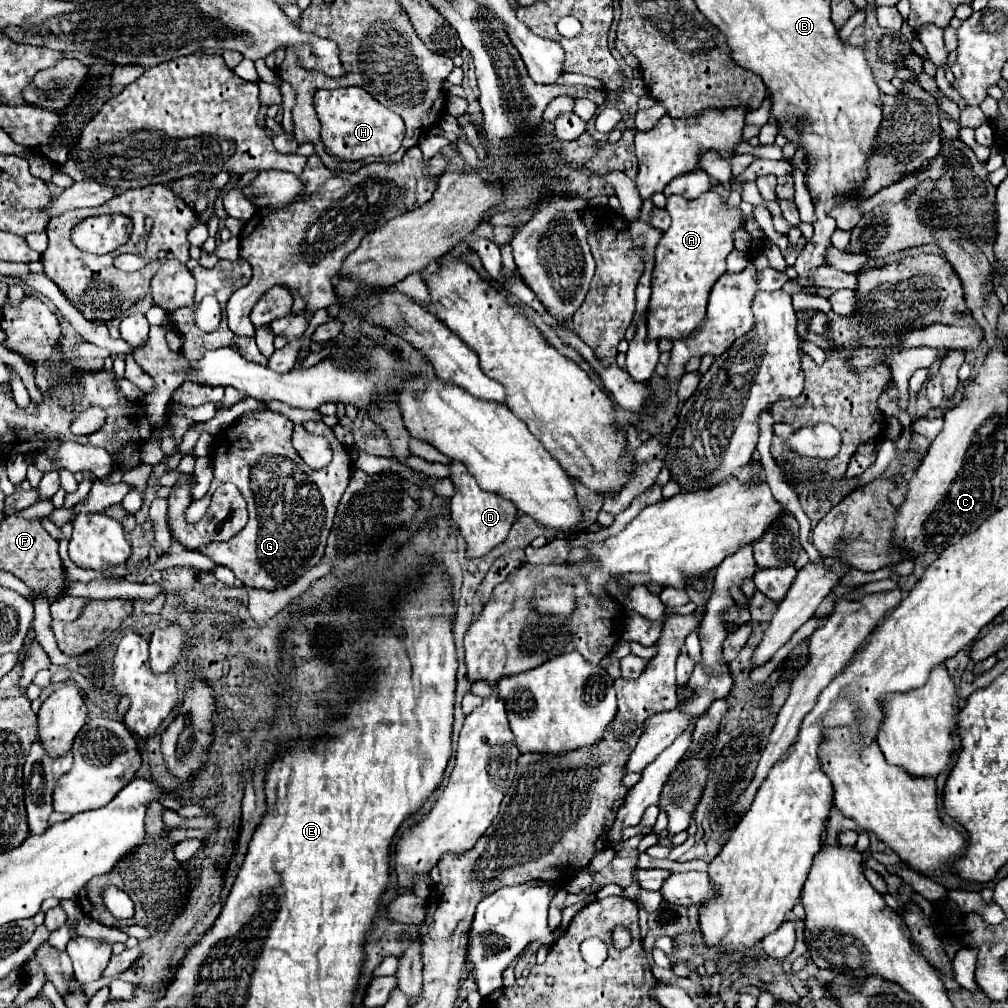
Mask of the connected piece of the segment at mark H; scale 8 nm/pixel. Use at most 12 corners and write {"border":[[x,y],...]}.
{"border":[[361,87],[315,93],[321,139],[357,161],[393,155],[405,125]]}

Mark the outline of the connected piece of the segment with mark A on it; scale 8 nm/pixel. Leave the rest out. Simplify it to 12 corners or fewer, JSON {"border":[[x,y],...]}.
{"border":[[669,195],[649,339],[703,323],[741,209]]}

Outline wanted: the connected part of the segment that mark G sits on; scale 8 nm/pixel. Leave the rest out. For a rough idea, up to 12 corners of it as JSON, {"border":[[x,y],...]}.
{"border":[[241,415],[209,493],[237,485],[249,523],[201,553],[245,587],[287,587],[325,549],[353,465],[323,421],[327,467],[293,423]]}

